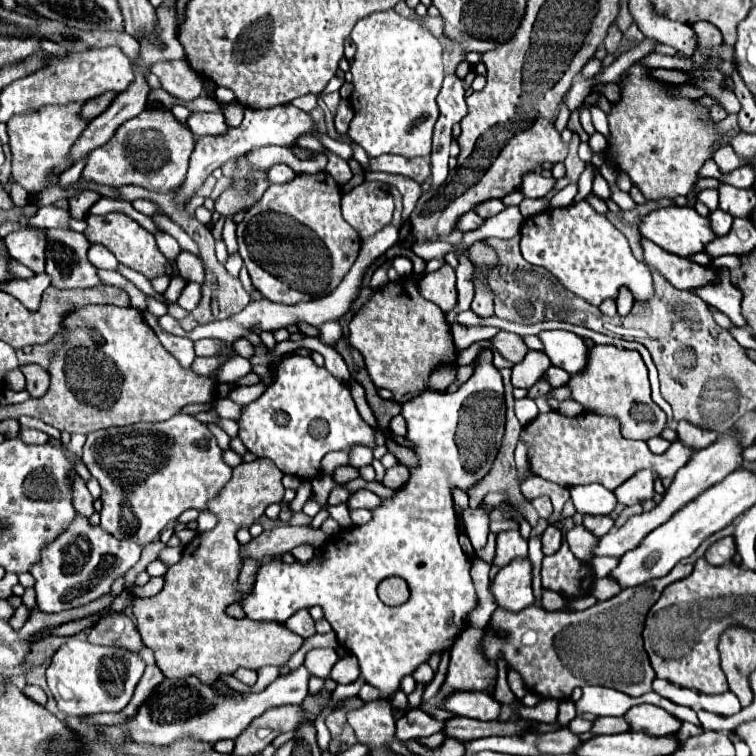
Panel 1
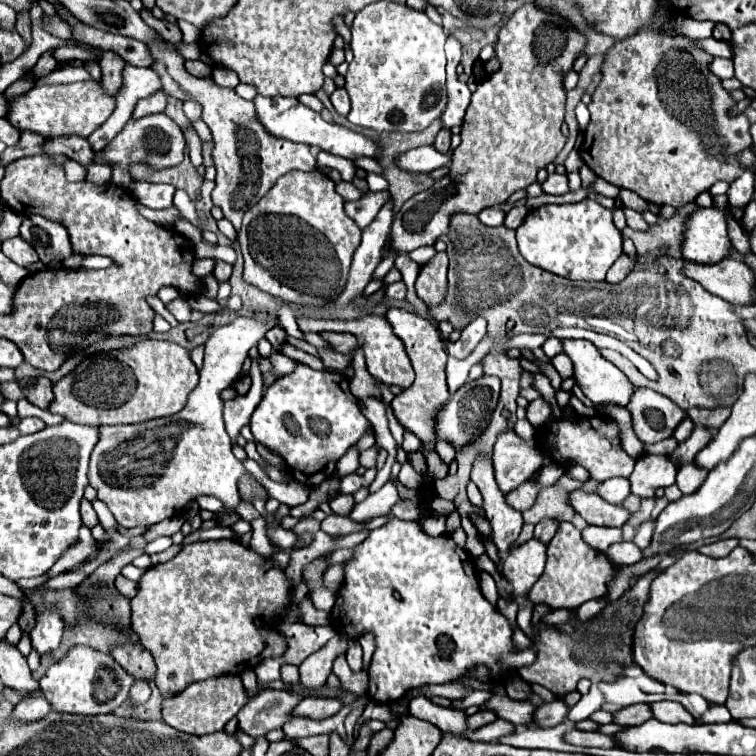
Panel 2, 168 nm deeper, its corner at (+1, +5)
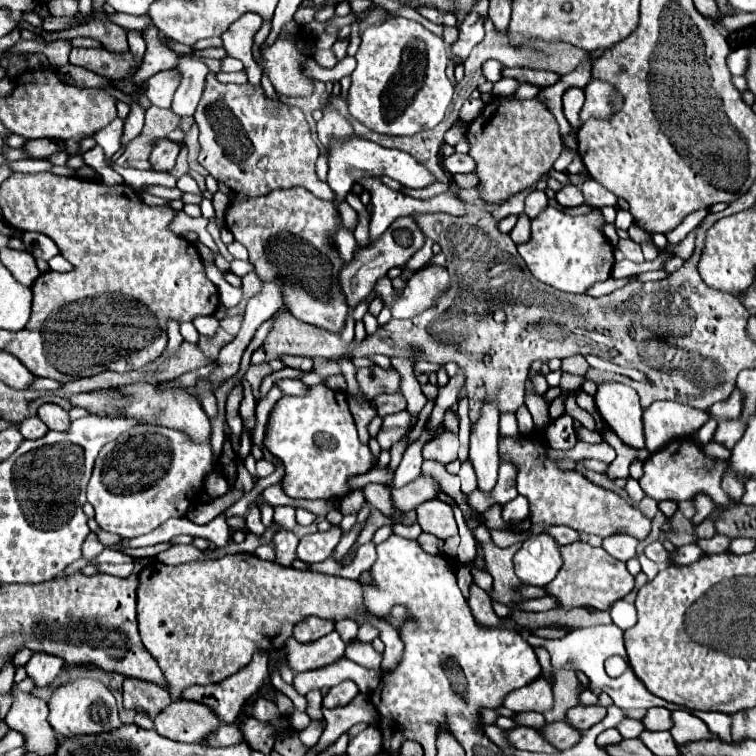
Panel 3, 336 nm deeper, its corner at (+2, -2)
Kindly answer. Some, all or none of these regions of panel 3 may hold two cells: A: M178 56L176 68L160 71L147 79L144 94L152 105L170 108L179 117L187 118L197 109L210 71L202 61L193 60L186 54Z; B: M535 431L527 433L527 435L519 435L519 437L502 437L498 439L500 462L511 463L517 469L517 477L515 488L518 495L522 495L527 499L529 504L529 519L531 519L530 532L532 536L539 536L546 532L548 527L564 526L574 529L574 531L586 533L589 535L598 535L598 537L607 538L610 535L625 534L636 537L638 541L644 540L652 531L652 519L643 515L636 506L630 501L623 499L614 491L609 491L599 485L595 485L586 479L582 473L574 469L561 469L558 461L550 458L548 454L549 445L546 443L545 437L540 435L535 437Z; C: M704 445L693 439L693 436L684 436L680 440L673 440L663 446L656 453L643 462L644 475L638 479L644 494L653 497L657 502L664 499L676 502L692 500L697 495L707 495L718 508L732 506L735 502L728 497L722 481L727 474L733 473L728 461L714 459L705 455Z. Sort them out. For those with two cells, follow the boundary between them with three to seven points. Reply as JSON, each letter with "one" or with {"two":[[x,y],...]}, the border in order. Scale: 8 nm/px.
{"A":{"two":[[176,67],[181,74],[181,79],[172,96],[170,108]]},"B":"one","C":"one"}

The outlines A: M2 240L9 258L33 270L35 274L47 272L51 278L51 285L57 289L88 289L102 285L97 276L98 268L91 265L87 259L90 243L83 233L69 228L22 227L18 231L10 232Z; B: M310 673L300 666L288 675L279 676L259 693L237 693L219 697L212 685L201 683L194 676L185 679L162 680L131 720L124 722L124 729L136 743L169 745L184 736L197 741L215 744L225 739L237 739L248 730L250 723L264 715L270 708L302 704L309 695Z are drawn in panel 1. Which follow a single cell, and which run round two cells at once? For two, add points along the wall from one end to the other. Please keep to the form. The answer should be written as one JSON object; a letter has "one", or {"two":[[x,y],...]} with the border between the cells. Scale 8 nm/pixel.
{"A":{"two":[[42,229],[45,238],[45,271]]},"B":"one"}

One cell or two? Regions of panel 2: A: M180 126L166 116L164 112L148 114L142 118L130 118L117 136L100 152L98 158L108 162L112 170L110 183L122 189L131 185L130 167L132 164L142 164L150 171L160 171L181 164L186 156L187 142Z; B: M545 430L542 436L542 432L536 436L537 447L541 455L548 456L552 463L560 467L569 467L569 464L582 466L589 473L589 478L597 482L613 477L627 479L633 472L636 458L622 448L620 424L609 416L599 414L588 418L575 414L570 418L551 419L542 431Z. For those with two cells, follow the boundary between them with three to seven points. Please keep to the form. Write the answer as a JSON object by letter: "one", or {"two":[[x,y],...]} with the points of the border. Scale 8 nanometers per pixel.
{"A":"one","B":"one"}

